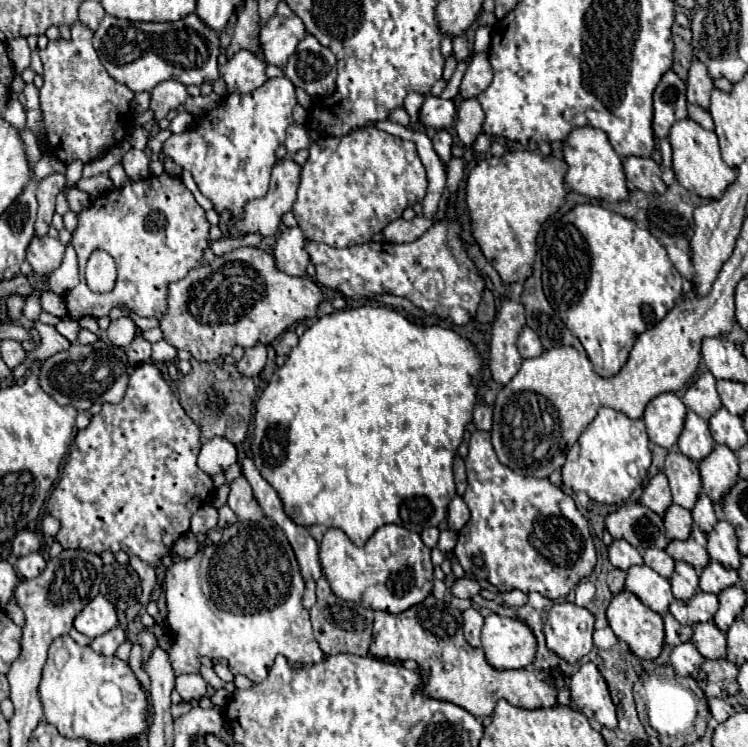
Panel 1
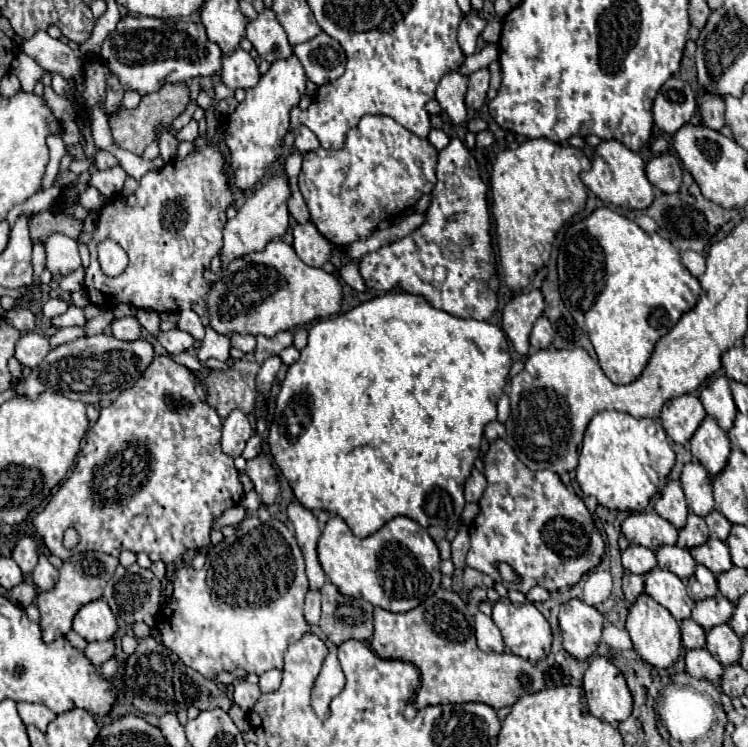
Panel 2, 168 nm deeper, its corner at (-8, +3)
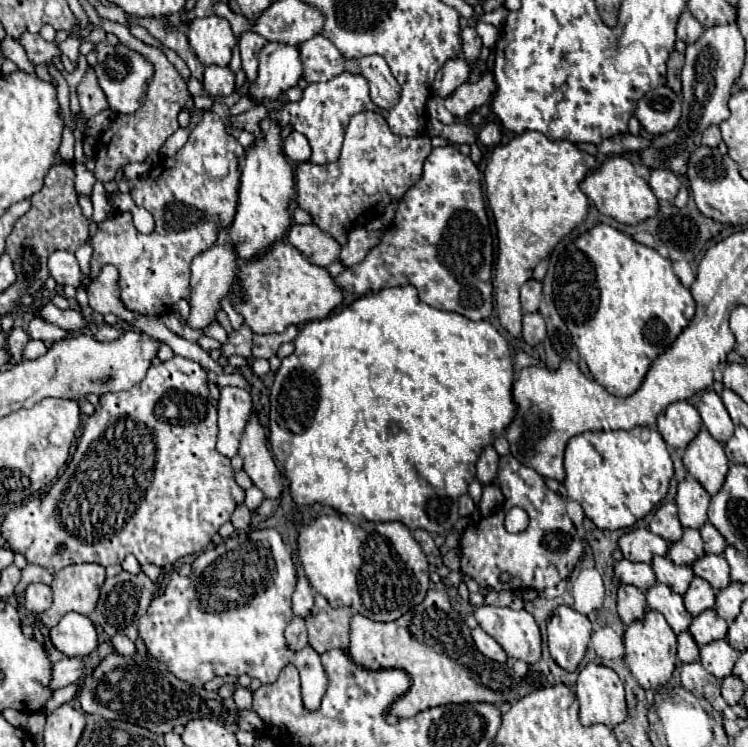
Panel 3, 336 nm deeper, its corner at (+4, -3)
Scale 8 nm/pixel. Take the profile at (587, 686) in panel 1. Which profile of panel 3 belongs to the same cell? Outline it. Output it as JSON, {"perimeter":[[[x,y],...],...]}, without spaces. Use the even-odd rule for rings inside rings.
{"perimeter":[[[586,664],[576,682],[576,696],[580,700],[580,722],[584,726],[606,724],[614,728],[626,720],[624,684],[618,674],[602,664]]]}

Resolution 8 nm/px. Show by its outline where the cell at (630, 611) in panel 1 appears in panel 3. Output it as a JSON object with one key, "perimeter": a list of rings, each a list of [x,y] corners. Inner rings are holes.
{"perimeter":[[[648,610],[644,620],[636,620],[634,624],[630,624],[624,632],[624,646],[626,646],[624,662],[630,668],[630,672],[634,674],[640,688],[652,690],[652,688],[664,686],[672,678],[672,672],[676,668],[678,642],[676,642],[676,634],[672,632],[672,628],[664,620],[664,616],[660,616],[660,612]]]}

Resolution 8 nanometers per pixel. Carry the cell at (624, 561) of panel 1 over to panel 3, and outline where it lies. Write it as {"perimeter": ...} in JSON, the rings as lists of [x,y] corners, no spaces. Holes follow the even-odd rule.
{"perimeter":[[[620,560],[614,566],[616,576],[620,578],[622,584],[632,584],[640,590],[648,590],[650,586],[656,584],[656,576],[650,564],[642,564],[642,562],[630,562],[630,560]]]}

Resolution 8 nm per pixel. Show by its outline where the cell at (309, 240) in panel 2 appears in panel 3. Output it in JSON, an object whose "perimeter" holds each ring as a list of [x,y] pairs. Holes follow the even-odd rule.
{"perimeter":[[[292,224],[288,232],[288,242],[296,246],[300,252],[304,252],[304,256],[308,256],[312,264],[320,264],[320,266],[328,266],[334,260],[338,260],[342,248],[330,234],[326,234],[314,224],[310,226]]]}

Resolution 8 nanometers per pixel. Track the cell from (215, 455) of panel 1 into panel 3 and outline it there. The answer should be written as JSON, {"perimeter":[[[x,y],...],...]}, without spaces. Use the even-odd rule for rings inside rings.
{"perimeter":[[[220,388],[218,402],[218,452],[232,458],[238,454],[240,436],[252,412],[252,396],[242,388]]]}

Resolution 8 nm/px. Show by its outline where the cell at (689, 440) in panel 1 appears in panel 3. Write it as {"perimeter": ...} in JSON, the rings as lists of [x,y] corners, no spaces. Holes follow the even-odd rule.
{"perimeter":[[[702,428],[698,436],[688,444],[684,466],[708,494],[716,494],[728,474],[728,458],[724,454],[724,446],[714,440],[706,428]]]}

